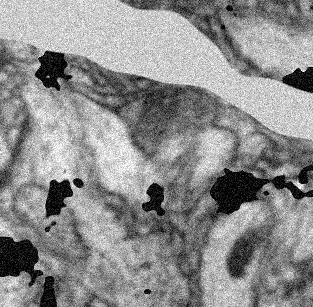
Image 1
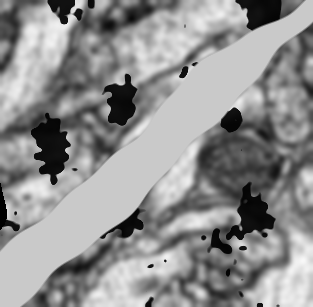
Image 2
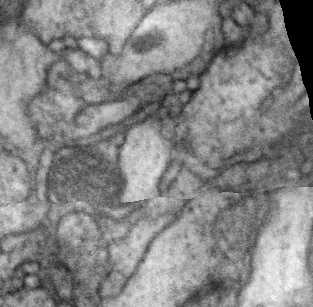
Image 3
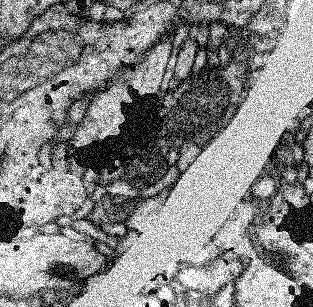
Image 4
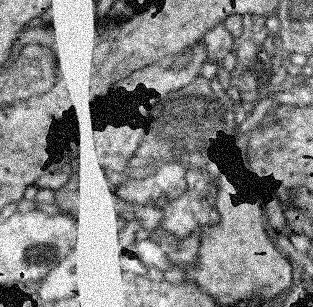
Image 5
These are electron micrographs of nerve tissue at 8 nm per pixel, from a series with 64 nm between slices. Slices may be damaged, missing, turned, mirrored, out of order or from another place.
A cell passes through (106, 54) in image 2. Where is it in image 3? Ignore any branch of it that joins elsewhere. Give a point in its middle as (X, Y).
(234, 225)

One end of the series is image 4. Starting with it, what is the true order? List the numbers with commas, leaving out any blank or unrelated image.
4, 1, 5, 3, 2

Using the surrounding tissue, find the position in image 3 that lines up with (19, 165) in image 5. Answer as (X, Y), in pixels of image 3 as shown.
(210, 105)

